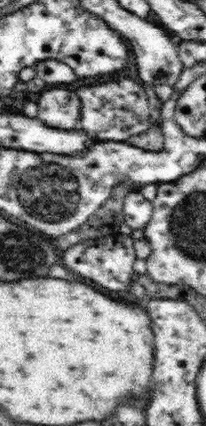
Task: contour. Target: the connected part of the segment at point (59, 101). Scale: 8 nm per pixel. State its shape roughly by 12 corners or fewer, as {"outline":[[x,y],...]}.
{"outline":[[65,86],[33,98],[49,128],[78,128],[80,97]]}

